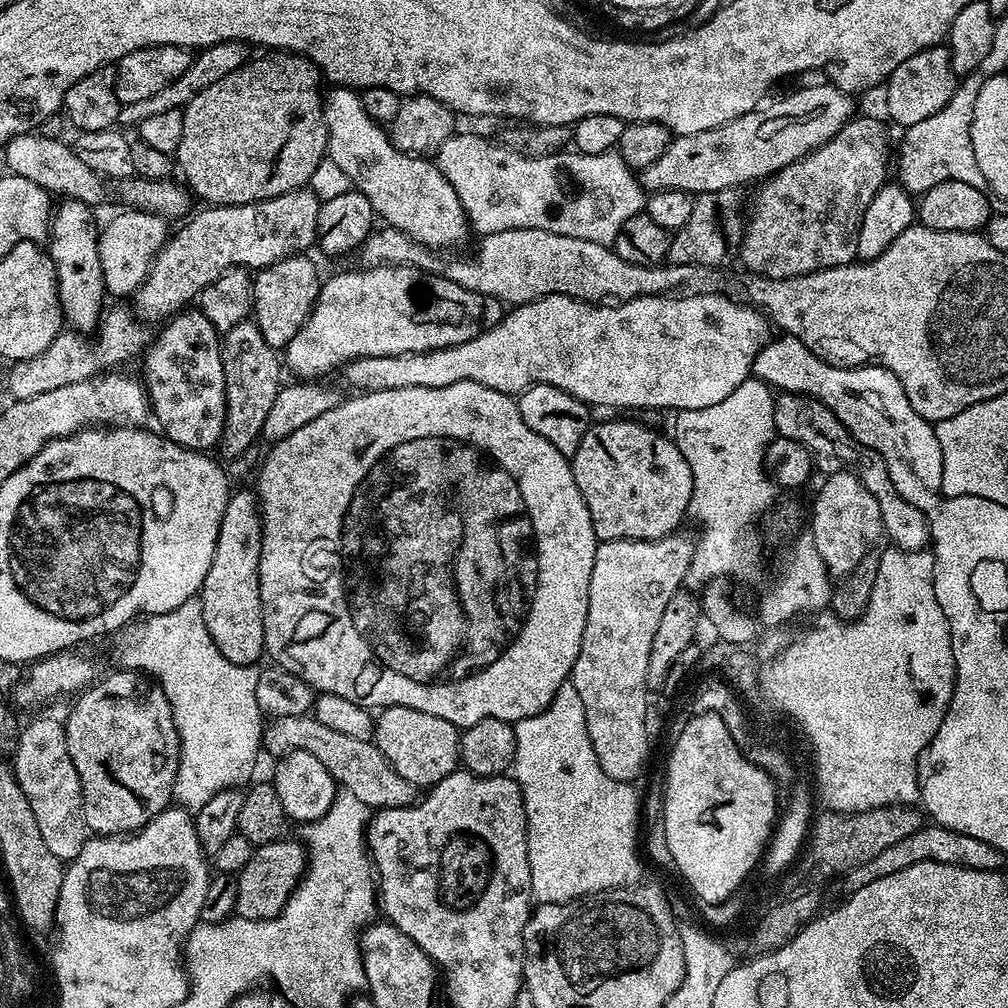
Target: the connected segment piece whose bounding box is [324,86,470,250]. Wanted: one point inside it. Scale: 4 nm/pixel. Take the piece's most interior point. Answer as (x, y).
(408, 192)

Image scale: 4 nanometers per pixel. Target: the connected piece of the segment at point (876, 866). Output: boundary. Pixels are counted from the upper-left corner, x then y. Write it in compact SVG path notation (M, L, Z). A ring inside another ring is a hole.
M932 822L918 829L914 834L906 834L906 838L894 842L894 846L886 846L886 850L870 858L870 862L862 862L862 866L848 869L843 873L842 880L844 880L845 893L851 894L862 890L862 886L878 878L886 878L886 874L898 874L898 870L906 870L906 866L914 866L914 862L946 862L950 866L994 872L1005 867L1004 860L1006 860L1005 853L990 846L990 842L982 842L982 838L970 838L970 834L942 828Z

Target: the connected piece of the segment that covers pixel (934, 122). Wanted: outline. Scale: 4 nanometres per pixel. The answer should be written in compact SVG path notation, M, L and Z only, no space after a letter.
M969 76L959 81L956 93L938 110L938 114L930 114L923 122L914 122L914 126L903 129L904 137L900 140L900 157L895 157L894 168L900 171L898 183L909 194L922 194L930 190L930 186L938 186L938 182L953 180L954 182L967 182L969 186L984 188L985 180L982 171L978 168L978 161L974 154L974 146L971 144L971 115L973 113L972 96L976 96L976 80Z

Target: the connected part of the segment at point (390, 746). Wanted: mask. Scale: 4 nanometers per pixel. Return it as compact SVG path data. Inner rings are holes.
M390 706L374 720L376 748L390 762L390 766L406 778L406 782L417 786L437 784L451 772L457 771L460 764L460 734L461 729L446 722L446 718L438 718L410 706Z

